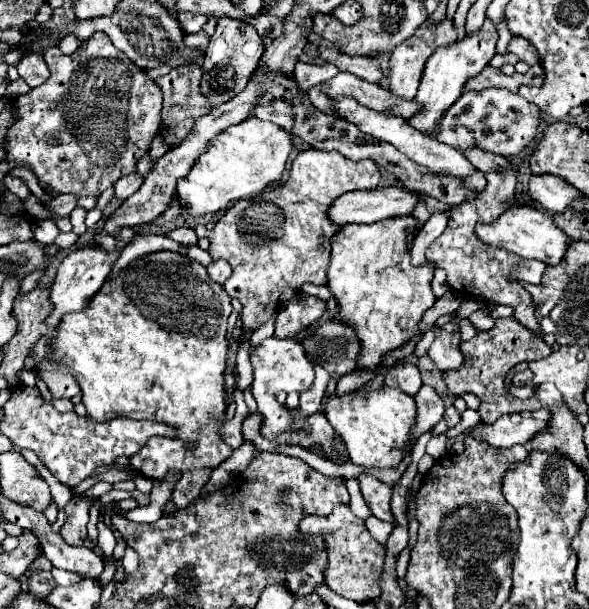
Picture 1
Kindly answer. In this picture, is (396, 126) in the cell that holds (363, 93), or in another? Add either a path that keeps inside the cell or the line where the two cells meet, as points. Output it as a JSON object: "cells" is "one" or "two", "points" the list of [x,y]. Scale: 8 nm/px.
{"cells":"two","points":[[333,100],[336,100],[339,96],[348,96],[374,111],[385,113]]}

